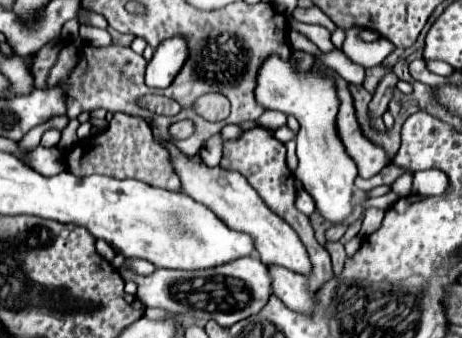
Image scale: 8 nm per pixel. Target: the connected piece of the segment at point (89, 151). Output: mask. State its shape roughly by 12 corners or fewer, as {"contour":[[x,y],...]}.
{"contour":[[115,113],[107,131],[65,155],[73,175],[135,177],[181,189],[141,117]]}

